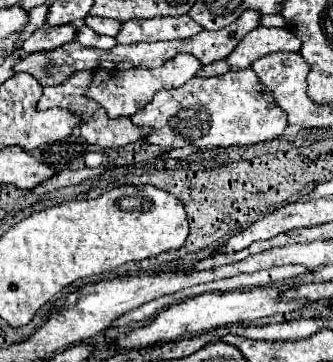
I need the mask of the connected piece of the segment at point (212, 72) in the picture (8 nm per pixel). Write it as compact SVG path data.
M257 27L251 33L247 33L241 43L233 49L229 57L223 61L203 65L197 71L197 77L215 77L223 75L227 71L237 71L237 69L247 69L251 63L263 55L275 53L275 51L299 51L301 41L289 33L287 29L273 29L273 27Z

